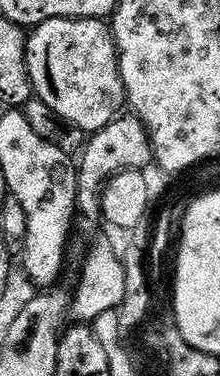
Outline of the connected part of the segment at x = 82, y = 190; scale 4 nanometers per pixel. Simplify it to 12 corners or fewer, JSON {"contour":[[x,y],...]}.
{"contour":[[135,115],[89,132],[76,165],[78,229],[97,232],[113,173],[145,168],[151,143]]}

